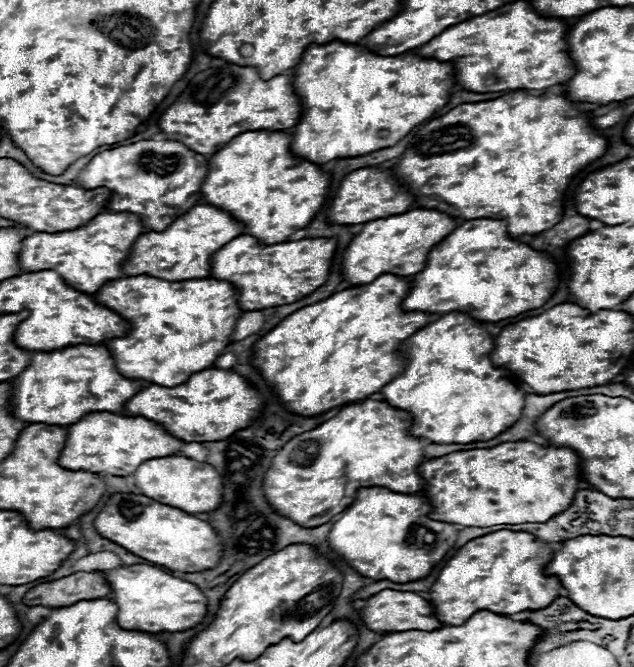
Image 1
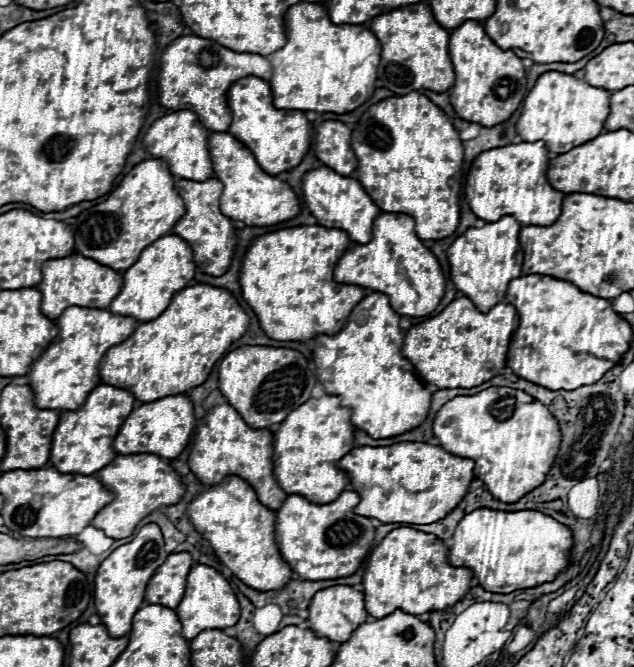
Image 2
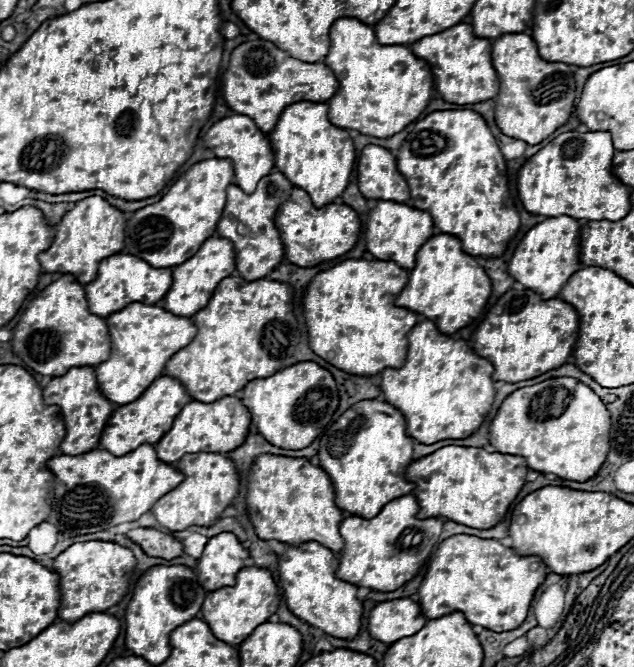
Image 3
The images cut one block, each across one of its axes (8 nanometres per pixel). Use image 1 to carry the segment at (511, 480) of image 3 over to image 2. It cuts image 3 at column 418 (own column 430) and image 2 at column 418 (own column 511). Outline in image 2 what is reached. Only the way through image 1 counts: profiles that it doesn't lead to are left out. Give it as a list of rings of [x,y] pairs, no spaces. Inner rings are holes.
[[[402,442],[394,446],[360,446],[340,458],[338,466],[350,476],[352,488],[360,494],[360,504],[354,508],[356,514],[376,518],[384,524],[432,524],[444,518],[448,510],[454,510],[462,498],[468,494],[470,484],[474,482],[474,460],[454,456],[440,446],[426,442]]]

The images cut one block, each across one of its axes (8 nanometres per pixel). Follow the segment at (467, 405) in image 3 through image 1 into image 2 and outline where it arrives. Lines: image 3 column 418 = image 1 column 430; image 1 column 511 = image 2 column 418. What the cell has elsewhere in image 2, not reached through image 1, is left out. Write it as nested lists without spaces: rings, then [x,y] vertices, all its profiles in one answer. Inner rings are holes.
[[[380,292],[368,294],[348,316],[348,324],[334,336],[316,336],[314,338],[314,364],[318,370],[318,380],[332,396],[340,396],[342,404],[352,410],[352,424],[368,432],[372,438],[394,438],[418,428],[430,410],[432,390],[426,388],[416,368],[402,356],[406,330],[400,328],[400,316],[392,310],[388,296]]]

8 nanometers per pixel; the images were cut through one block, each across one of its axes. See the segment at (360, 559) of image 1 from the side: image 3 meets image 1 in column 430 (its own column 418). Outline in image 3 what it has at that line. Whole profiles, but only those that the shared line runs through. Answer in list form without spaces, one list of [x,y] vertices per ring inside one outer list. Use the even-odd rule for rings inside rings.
[[[404,496],[404,498],[394,498],[392,502],[388,502],[378,516],[366,520],[360,516],[346,516],[340,522],[340,536],[344,538],[344,550],[338,552],[338,570],[336,576],[340,580],[346,580],[350,584],[360,584],[378,592],[392,592],[400,586],[404,586],[408,580],[412,580],[416,576],[416,572],[422,568],[424,560],[430,558],[430,554],[436,550],[436,542],[438,536],[442,532],[442,520],[440,518],[426,518],[426,520],[418,520],[418,502],[414,496]]]

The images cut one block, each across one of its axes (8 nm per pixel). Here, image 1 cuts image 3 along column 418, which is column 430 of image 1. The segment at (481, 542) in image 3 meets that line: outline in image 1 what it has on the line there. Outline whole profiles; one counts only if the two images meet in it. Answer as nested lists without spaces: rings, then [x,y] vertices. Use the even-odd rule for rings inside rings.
[[[498,530],[466,542],[462,548],[456,550],[456,554],[448,562],[444,562],[436,582],[428,592],[430,604],[434,606],[438,620],[442,624],[460,626],[478,610],[490,610],[494,614],[518,614],[522,610],[538,610],[542,606],[548,606],[562,592],[560,580],[556,576],[544,576],[542,572],[544,566],[550,562],[552,552],[554,552],[552,544],[540,542],[532,534],[512,532],[512,530]]]

